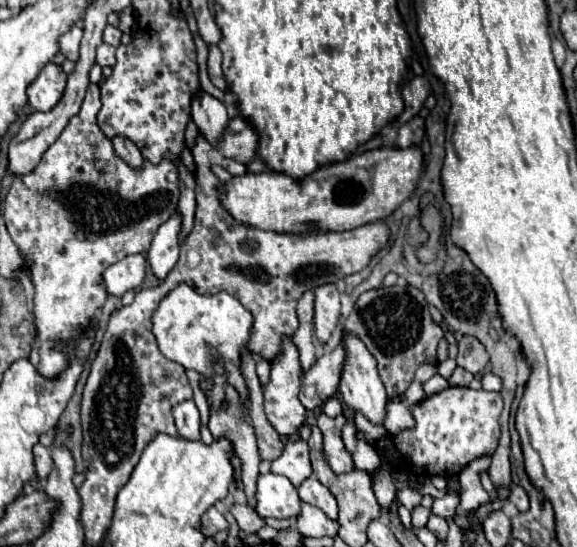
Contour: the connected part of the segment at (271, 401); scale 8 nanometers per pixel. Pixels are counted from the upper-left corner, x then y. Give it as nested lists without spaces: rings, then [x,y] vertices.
[[[284,339],[280,357],[276,361],[272,361],[270,383],[264,387],[264,411],[266,411],[266,417],[274,425],[274,429],[284,437],[296,433],[296,429],[306,421],[306,409],[298,399],[300,379],[302,379],[302,371],[300,371],[298,351],[296,351],[296,347],[292,345],[290,339]]]

